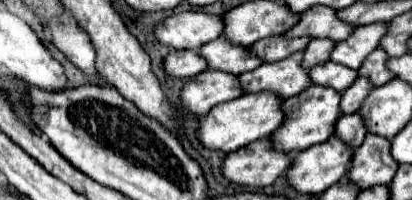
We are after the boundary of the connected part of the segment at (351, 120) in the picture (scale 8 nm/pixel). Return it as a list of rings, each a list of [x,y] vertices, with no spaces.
[[[358,113],[342,115],[340,123],[336,123],[336,137],[344,139],[344,143],[348,143],[348,147],[352,147],[352,149],[360,147],[366,137],[366,127],[364,127],[360,115]]]

